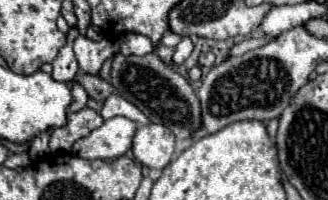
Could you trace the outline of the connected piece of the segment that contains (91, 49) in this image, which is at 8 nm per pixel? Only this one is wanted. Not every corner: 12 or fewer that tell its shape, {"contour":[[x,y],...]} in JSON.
{"contour":[[86,36],[74,40],[80,70],[96,76],[104,60],[118,52],[116,42]]}

